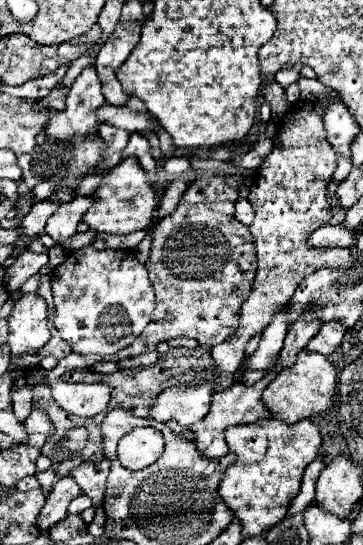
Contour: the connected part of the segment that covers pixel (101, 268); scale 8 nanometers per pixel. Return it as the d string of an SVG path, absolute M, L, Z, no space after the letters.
M93 246L73 250L53 270L51 286L53 286L53 308L55 308L53 324L63 336L63 340L67 340L67 344L77 354L97 354L101 358L117 354L145 330L155 308L155 294L147 276L147 268L129 250L113 250L113 248L95 250Z

